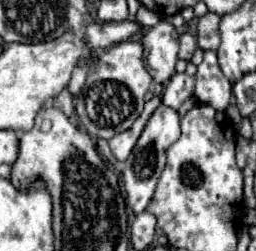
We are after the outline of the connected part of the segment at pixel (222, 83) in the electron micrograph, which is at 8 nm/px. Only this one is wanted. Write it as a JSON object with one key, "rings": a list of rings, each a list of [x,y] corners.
{"rings":[[[205,51],[203,63],[197,67],[197,89],[195,95],[201,103],[215,107],[217,111],[225,111],[231,99],[231,83],[221,73],[215,51]]]}

